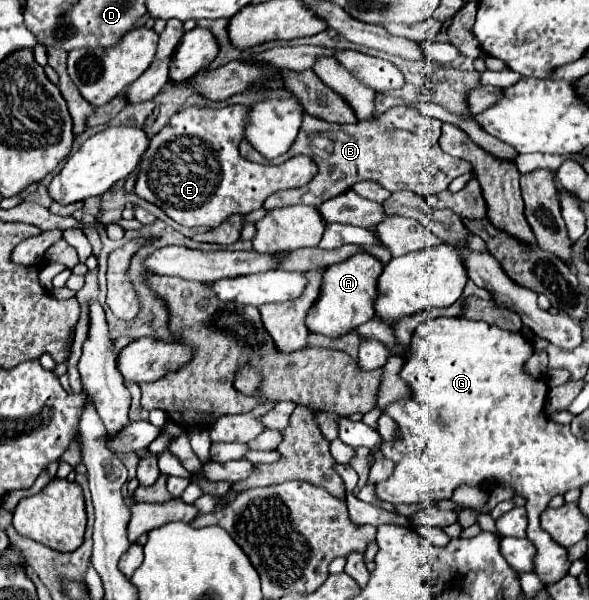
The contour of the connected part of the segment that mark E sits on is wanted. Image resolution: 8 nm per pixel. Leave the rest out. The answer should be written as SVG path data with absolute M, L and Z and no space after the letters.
M244 105L186 109L172 115L170 123L150 141L142 155L136 195L158 205L170 219L184 227L214 229L230 215L260 209L274 191L302 187L314 179L318 167L306 155L296 155L278 167L264 167L240 157L238 143L244 133L244 117Z

